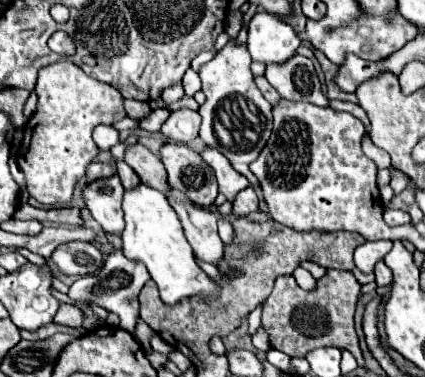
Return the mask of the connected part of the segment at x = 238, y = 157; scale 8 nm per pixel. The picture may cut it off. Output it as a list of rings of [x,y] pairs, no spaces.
[[[234,39],[206,65],[200,67],[198,75],[202,79],[202,91],[206,95],[206,103],[200,105],[200,139],[222,151],[230,165],[242,173],[250,185],[258,187],[258,179],[248,169],[248,165],[260,155],[264,149],[270,133],[272,133],[272,105],[264,99],[264,95],[258,91],[252,71],[250,71],[250,53],[246,51],[246,45],[234,45]]]

